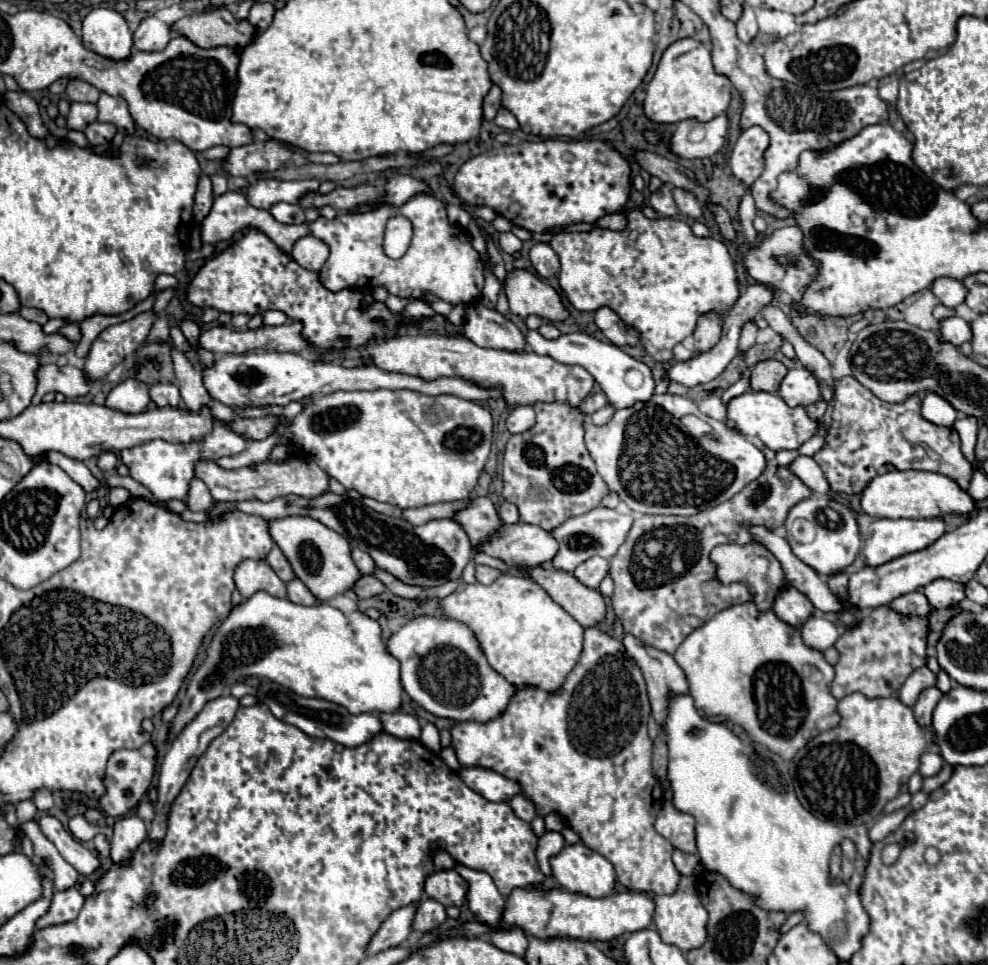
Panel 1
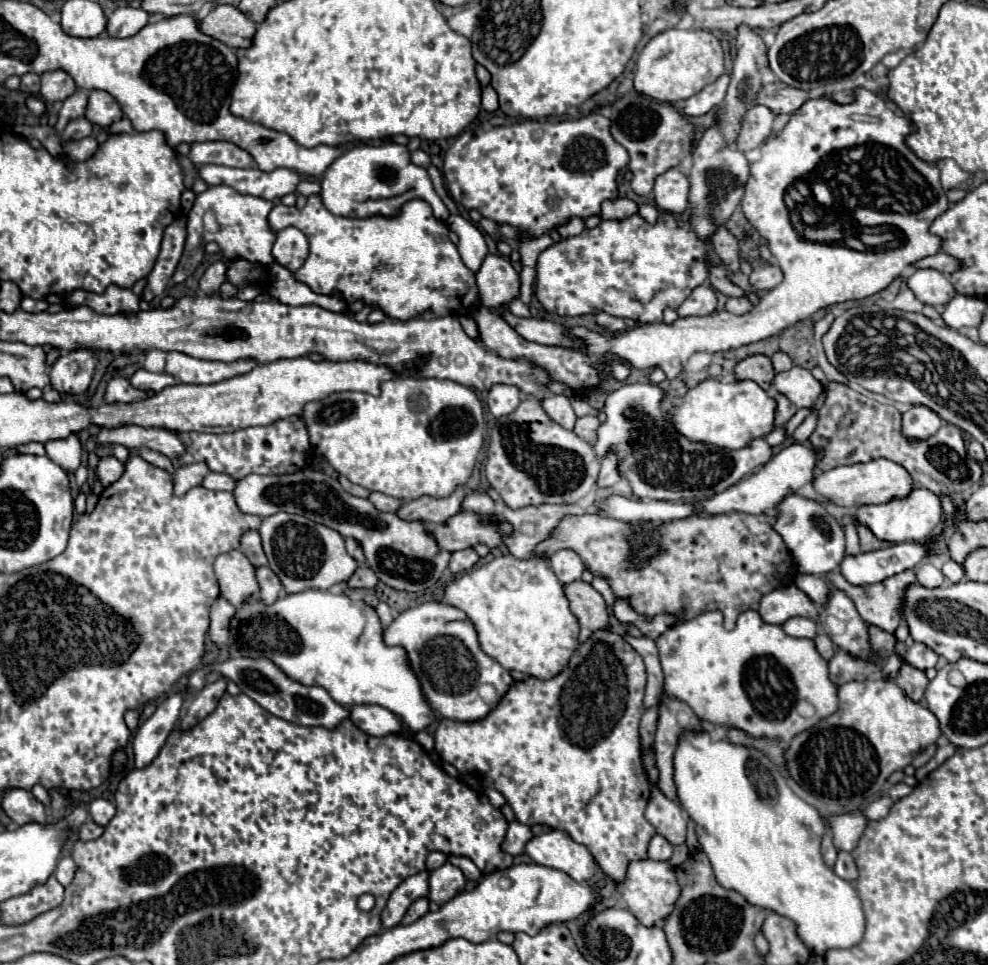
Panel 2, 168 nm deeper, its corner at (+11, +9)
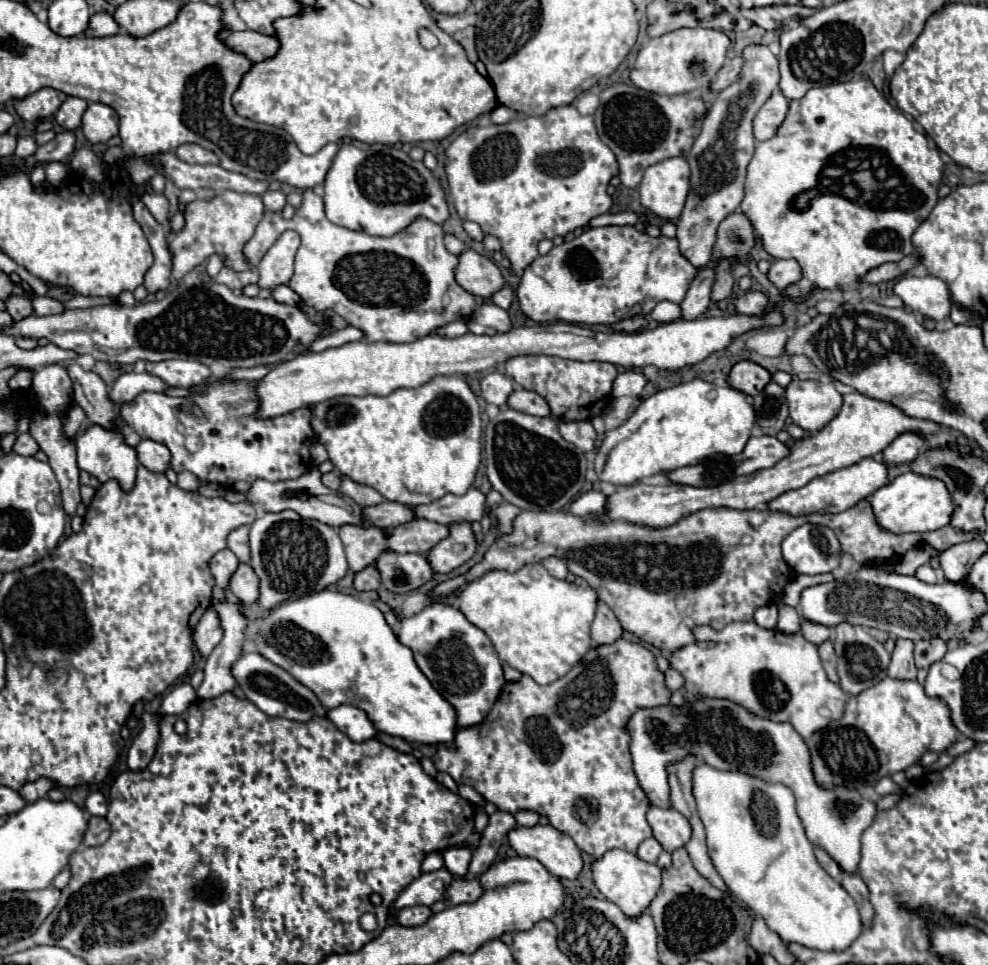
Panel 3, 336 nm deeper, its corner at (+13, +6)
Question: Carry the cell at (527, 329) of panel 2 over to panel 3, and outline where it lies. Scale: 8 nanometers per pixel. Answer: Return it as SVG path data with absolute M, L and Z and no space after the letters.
M484 302L480 308L476 308L474 314L466 320L466 324L472 334L494 336L494 334L512 330L512 320L510 320L508 312L498 308L492 302Z

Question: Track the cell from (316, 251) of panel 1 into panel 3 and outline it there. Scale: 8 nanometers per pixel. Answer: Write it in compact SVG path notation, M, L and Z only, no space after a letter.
M286 230L274 246L264 254L258 264L260 270L260 288L274 288L278 284L286 284L294 274L294 256L300 246L300 238L296 232Z

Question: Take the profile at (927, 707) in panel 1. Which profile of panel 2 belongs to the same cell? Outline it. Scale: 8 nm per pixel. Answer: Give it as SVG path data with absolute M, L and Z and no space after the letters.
M902 657L902 667L898 669L896 683L898 683L898 687L900 687L910 699L922 701L924 689L926 689L926 685L928 685L928 679L926 679L924 671L912 667L912 665Z

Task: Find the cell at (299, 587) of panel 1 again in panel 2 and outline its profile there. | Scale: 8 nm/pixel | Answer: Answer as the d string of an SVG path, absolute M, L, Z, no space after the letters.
M258 567L256 581L260 583L260 601L262 603L274 603L282 595L282 585L270 567Z

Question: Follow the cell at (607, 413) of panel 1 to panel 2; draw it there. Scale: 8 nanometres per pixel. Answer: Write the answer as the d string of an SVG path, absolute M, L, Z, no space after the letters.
M580 417L580 419L576 421L574 433L576 433L580 439L588 441L590 445L594 445L594 441L596 441L596 427L600 427L598 417Z

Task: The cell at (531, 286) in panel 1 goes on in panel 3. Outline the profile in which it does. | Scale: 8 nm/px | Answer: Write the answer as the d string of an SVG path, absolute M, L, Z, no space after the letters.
M466 250L460 254L460 264L456 270L456 282L470 294L490 300L494 292L506 286L500 268L486 256Z

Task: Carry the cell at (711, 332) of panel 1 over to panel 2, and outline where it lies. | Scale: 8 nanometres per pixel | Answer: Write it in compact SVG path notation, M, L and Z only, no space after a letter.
M696 287L690 297L678 307L678 315L680 317L704 317L714 313L716 309L716 295L712 291L712 287Z

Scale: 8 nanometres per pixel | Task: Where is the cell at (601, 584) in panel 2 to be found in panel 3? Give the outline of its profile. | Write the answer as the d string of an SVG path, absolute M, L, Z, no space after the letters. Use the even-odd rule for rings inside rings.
M750 620L732 622L722 630L696 626L692 634L696 642L668 656L670 668L684 676L684 698L688 702L700 698L730 700L754 716L792 724L804 740L842 716L848 694L826 678L818 648L800 632L788 636L780 630L760 628ZM698 642L714 642L714 646L704 648Z

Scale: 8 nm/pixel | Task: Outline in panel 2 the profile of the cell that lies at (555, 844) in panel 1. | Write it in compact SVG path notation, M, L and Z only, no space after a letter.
M510 821L504 843L502 843L502 851L510 853L510 855L520 855L520 853L524 853L524 845L530 839L532 839L532 831L528 825L518 823L518 821Z

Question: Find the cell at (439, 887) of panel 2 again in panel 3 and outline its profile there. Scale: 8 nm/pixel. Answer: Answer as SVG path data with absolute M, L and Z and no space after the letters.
M454 876L454 880L450 882L450 886L446 888L446 900L450 904L464 904L464 902L474 902L478 900L482 894L482 886L478 882L478 878L472 880L464 880Z

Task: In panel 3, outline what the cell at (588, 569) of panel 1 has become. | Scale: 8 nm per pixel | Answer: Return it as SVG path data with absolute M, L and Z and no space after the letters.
M546 558L546 560L542 560L542 564L546 566L546 570L554 576L554 578L558 578L558 580L566 580L566 576L568 576L568 566L566 566L566 562L562 562L560 558Z

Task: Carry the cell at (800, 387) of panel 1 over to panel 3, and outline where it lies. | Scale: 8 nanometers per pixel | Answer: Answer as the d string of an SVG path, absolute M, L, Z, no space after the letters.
M794 378L786 386L786 400L794 424L808 432L816 432L826 426L842 406L842 394L834 384L820 380Z

